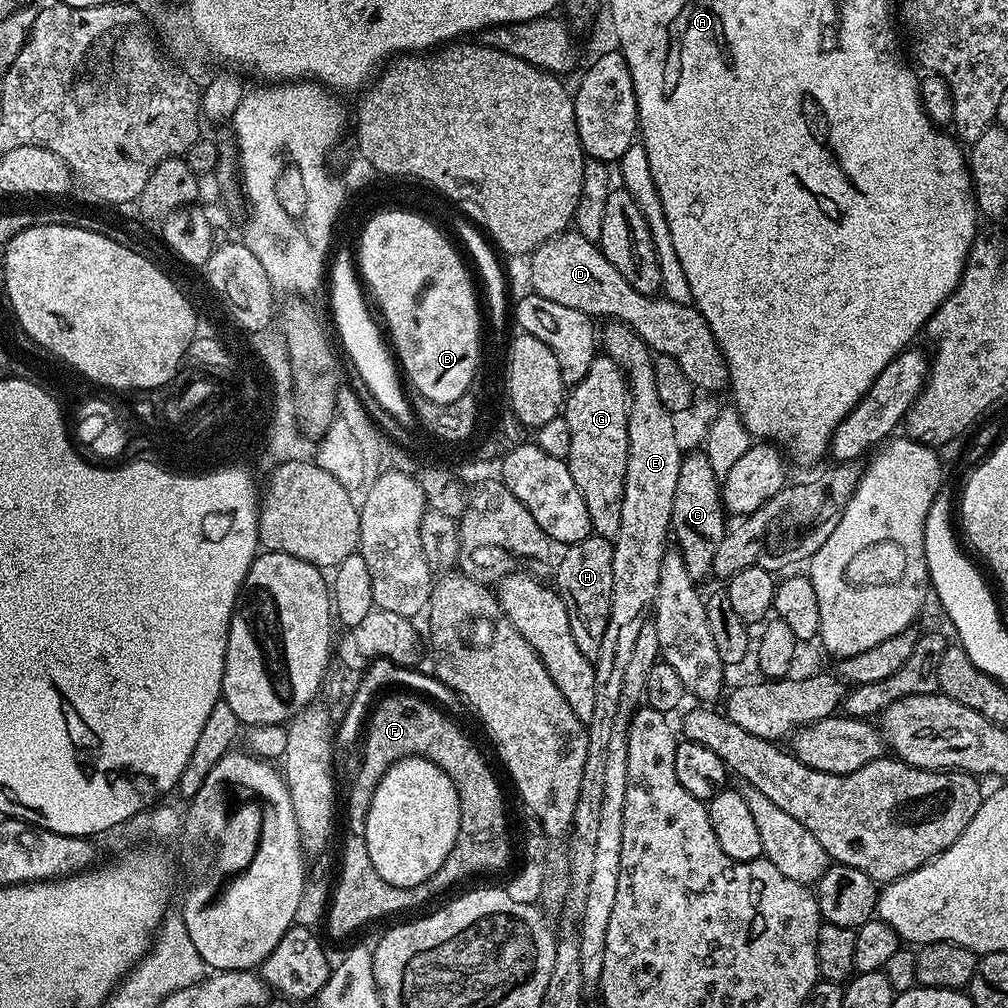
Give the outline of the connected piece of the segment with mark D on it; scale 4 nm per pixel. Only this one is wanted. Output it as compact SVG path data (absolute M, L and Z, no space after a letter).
M565 230L542 242L530 254L532 260L528 264L528 276L532 279L531 291L542 298L550 298L550 302L559 302L562 306L570 306L570 310L582 310L582 314L599 318L608 316L613 321L626 324L632 328L653 353L669 356L682 366L686 378L690 378L693 389L704 394L716 394L719 388L728 388L728 367L720 347L716 345L710 326L702 318L702 314L692 304L679 304L673 300L665 300L663 295L643 296L614 270L614 266L600 250L599 243L588 240L581 232Z

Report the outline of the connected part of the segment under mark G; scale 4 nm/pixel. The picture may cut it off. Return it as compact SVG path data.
M597 354L577 384L571 385L562 409L570 426L568 469L586 502L595 535L615 538L622 522L622 494L628 457L628 382L624 372L606 355Z

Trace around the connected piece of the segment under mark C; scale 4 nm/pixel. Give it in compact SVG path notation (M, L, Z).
M689 451L681 459L678 484L674 486L670 532L674 542L676 538L675 547L686 566L686 574L692 580L703 582L712 576L714 550L718 550L718 542L722 542L726 531L724 516L726 517L726 509L722 499L722 488L706 452Z

